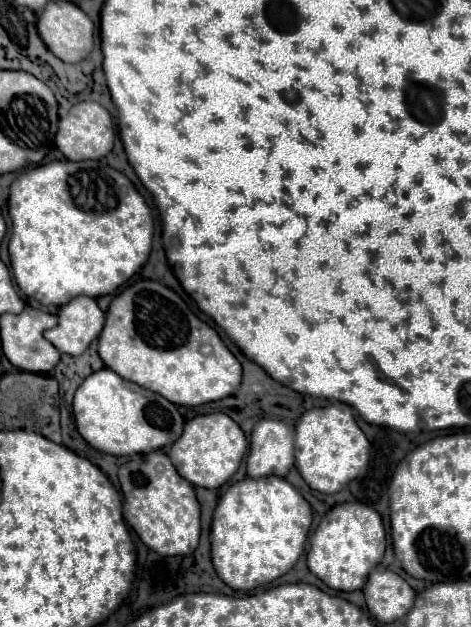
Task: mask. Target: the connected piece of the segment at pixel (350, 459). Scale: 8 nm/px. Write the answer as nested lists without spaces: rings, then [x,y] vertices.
[[[332,403],[328,407],[306,411],[296,423],[296,467],[302,479],[316,491],[336,493],[348,481],[362,475],[370,459],[370,443],[356,425],[352,407]]]

